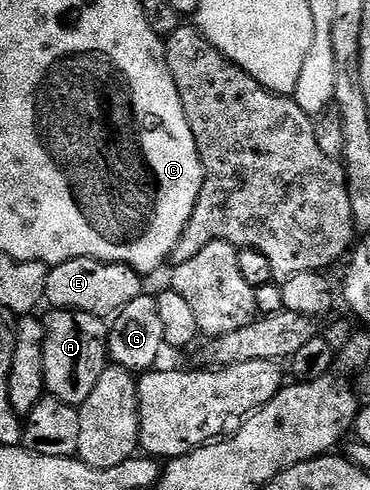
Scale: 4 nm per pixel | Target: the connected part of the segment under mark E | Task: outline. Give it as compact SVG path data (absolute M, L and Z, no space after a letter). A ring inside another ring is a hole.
M102 259L63 261L49 267L44 302L46 304L50 303L48 306L58 311L82 311L92 315L112 317L118 311L122 311L127 305L131 305L131 301L135 301L135 297L139 297L143 293L141 279L142 276L134 267L128 267L122 263L105 263Z

